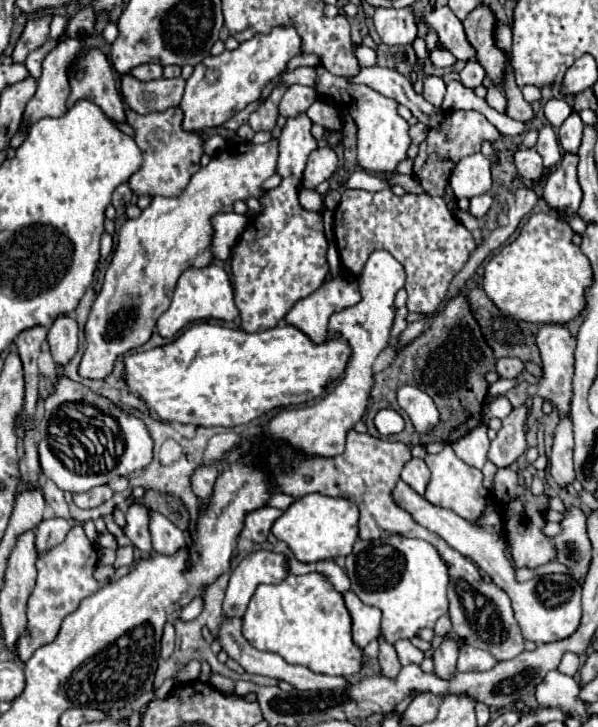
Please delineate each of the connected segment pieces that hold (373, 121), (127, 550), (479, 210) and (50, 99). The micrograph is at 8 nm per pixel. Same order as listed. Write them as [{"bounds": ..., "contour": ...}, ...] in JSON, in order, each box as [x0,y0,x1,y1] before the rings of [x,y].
[{"bounds":[316,65,410,173],"contour":[[[324,65],[316,67],[318,71],[318,93],[326,97],[342,97],[350,115],[358,125],[358,165],[368,173],[394,173],[398,163],[406,159],[406,151],[410,147],[408,123],[396,113],[398,103],[380,95],[378,91],[366,85],[350,85],[344,77],[332,75]]]},{"bounds":[114,547,134,569],"contour":[[[118,547],[116,549],[116,561],[114,561],[114,569],[122,567],[122,565],[132,565],[134,563],[134,547]]]},{"bounds":[468,193,492,219],"contour":[[[484,193],[484,195],[478,195],[478,197],[472,197],[472,199],[470,199],[468,211],[470,211],[476,219],[482,219],[482,217],[486,215],[486,211],[490,209],[490,205],[492,205],[492,197],[490,197],[488,193]]]},{"bounds":[24,39,80,125],"contour":[[[80,39],[60,41],[42,61],[42,77],[38,79],[38,91],[26,105],[24,125],[32,125],[42,117],[62,117],[66,113],[68,91],[68,67],[72,59],[80,55]]]}]

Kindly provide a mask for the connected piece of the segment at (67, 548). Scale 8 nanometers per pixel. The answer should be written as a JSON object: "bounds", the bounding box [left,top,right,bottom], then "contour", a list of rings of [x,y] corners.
{"bounds":[16,523,100,661],"contour":[[[80,523],[70,529],[70,533],[66,535],[66,539],[60,545],[50,549],[46,555],[38,557],[38,561],[36,561],[38,579],[36,579],[36,587],[28,599],[28,631],[24,637],[18,639],[18,649],[16,649],[18,657],[22,661],[28,661],[30,655],[38,647],[54,641],[62,619],[66,615],[70,615],[80,605],[82,599],[86,599],[88,595],[94,595],[100,589],[98,581],[92,577],[96,561],[98,561],[98,553],[86,539]]]}

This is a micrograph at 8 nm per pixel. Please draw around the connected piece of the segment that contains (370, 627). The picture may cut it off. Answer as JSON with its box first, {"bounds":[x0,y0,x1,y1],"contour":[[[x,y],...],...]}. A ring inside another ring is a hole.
{"bounds":[342,591,382,647],"contour":[[[352,591],[342,593],[348,613],[352,617],[352,637],[358,647],[366,647],[372,639],[380,635],[380,619],[382,611],[370,605],[364,605]]]}

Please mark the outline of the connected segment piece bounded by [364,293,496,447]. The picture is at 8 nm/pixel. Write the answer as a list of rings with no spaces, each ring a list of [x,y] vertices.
[[[464,293],[454,295],[442,311],[436,313],[430,327],[414,339],[410,345],[400,349],[394,361],[380,373],[374,375],[372,387],[372,407],[366,415],[366,425],[372,435],[376,435],[372,417],[378,409],[394,409],[396,389],[402,385],[420,387],[424,393],[430,393],[432,401],[440,411],[440,425],[430,435],[416,435],[412,427],[406,427],[400,435],[390,437],[392,441],[402,441],[408,447],[414,443],[454,443],[456,439],[468,435],[474,427],[482,423],[482,407],[488,393],[488,381],[484,375],[496,367],[496,357],[492,347],[488,347],[480,325],[472,319],[468,299]]]

